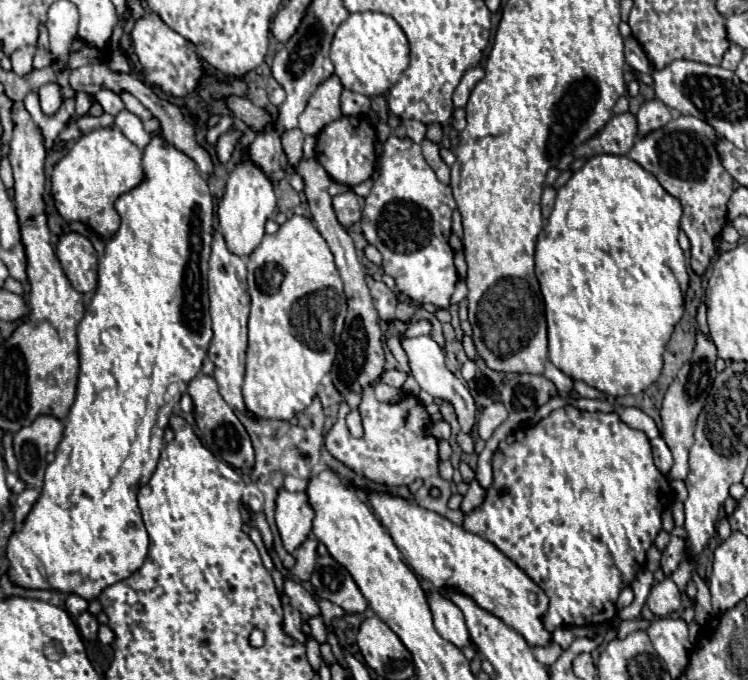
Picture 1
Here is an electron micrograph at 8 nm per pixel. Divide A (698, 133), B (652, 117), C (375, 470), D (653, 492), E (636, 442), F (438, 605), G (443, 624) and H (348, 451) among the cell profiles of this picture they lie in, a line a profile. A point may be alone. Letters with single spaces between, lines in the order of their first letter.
A
B
C H
D E
F G

